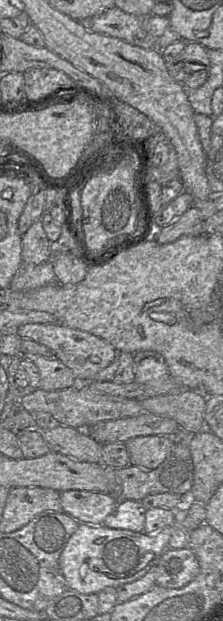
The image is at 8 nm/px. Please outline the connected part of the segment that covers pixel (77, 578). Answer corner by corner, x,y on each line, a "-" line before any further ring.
192,502
182,523
167,526
154,534
112,529
103,525
80,523
68,539
59,557
59,567
68,589
82,594
98,594
106,587
119,587
144,576
158,563
158,559
168,548
173,526
182,527
187,532
197,529
206,521
206,503

